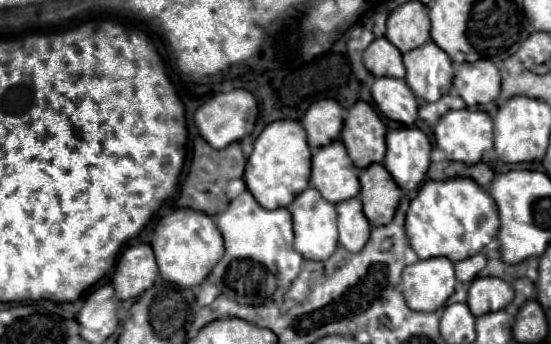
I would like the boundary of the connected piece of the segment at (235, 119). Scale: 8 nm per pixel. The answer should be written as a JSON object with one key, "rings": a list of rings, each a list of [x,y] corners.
{"rings":[[[234,89],[228,93],[218,93],[210,97],[202,107],[198,107],[194,113],[194,123],[204,141],[208,141],[214,149],[224,149],[226,145],[240,141],[244,135],[252,133],[256,115],[258,115],[258,105],[254,95],[248,93],[246,89]]]}

